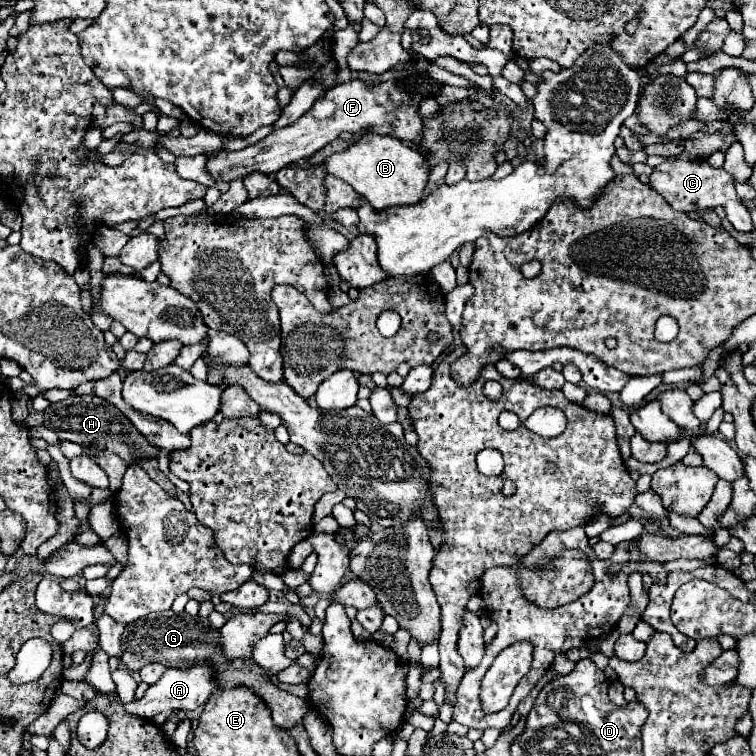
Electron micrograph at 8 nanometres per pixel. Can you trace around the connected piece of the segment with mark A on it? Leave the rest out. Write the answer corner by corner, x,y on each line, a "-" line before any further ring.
203,663
203,665
197,665
197,667
187,667
187,669
167,669
163,673
163,677
147,689
143,699
127,703
125,711
129,715
137,715
141,719
151,719
153,715
163,713
163,711
191,711
191,709
197,709
199,705
207,703
209,695
217,687
215,677
217,677
217,671
213,671
213,667
209,667
209,663

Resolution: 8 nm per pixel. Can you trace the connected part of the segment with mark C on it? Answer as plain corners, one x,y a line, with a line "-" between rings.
667,161
659,167
653,169
651,175
651,183
649,183
675,211
687,213
691,209
715,209
715,207
725,207
727,219
731,221
731,225
741,231
741,233
749,233
753,231
753,223
751,223
751,215
747,211
747,207
741,203
741,199
735,193
735,185
729,173
725,173
723,169
713,169
707,161

